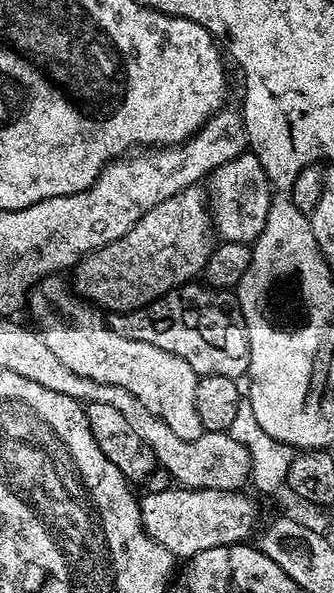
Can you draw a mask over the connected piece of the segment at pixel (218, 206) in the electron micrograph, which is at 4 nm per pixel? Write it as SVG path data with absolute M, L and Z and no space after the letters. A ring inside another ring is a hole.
M245 153L239 155L234 161L222 165L211 172L206 183L206 190L215 234L225 243L249 245L255 243L266 225L266 217L274 210L272 185L268 182L266 169L262 169L258 157Z

